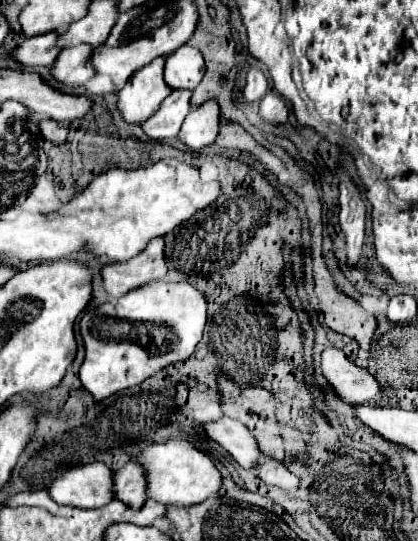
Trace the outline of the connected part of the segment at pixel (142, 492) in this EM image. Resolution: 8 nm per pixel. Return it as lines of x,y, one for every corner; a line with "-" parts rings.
128,462
114,472
114,498
130,508
140,508
146,500
146,480
138,464

